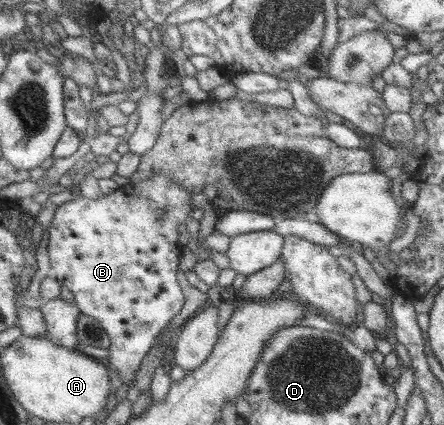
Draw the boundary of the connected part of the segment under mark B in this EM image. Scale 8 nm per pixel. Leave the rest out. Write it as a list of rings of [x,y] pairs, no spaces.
[[[164,174],[135,184],[121,185],[112,193],[95,199],[78,196],[55,207],[47,228],[47,254],[58,281],[74,297],[73,305],[80,314],[93,318],[108,335],[107,367],[117,373],[121,383],[133,385],[137,368],[155,337],[184,304],[184,295],[176,275],[181,248],[177,243],[177,225],[184,223],[193,210],[191,198],[181,186],[169,182]]]

